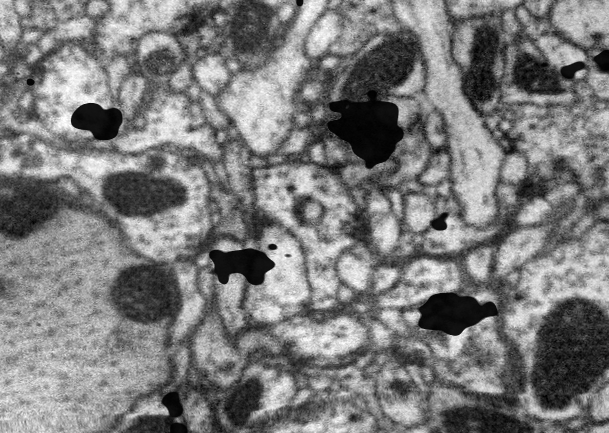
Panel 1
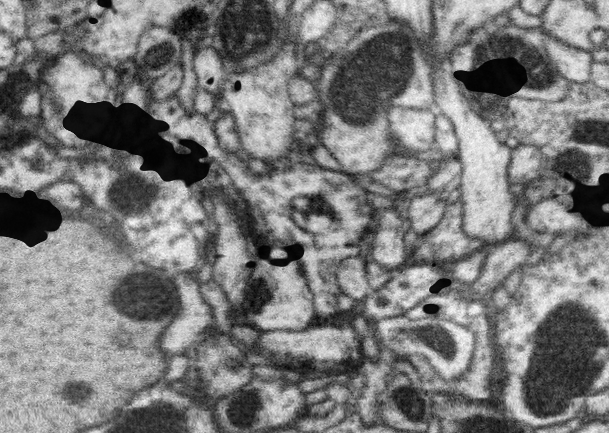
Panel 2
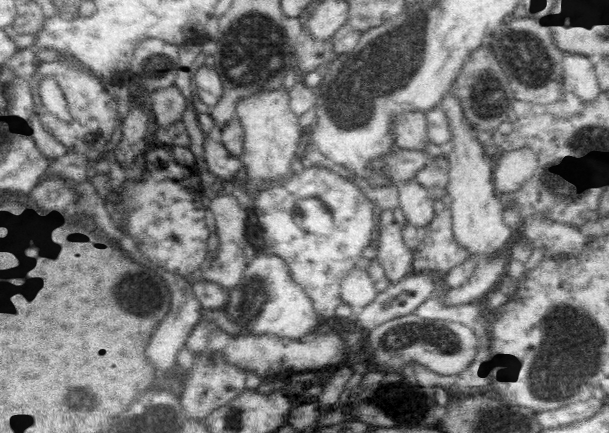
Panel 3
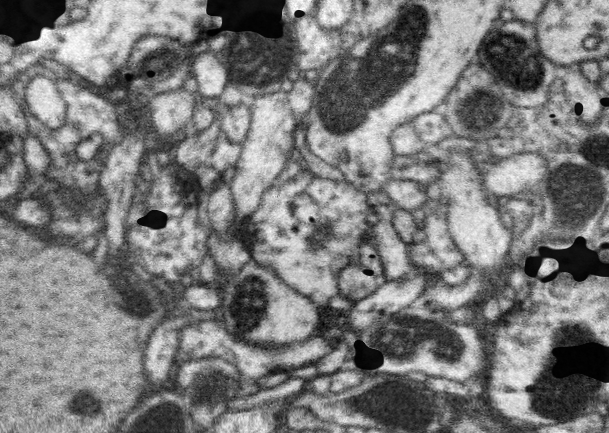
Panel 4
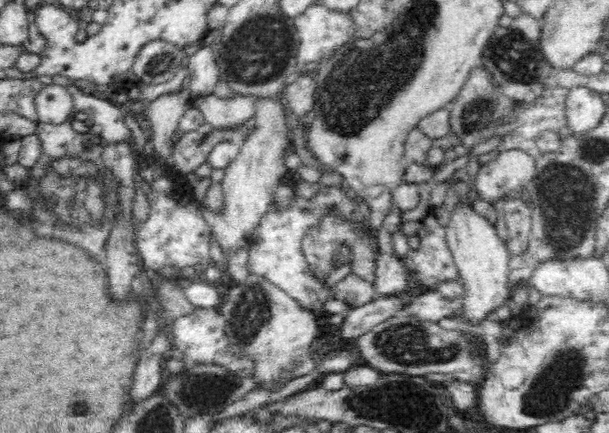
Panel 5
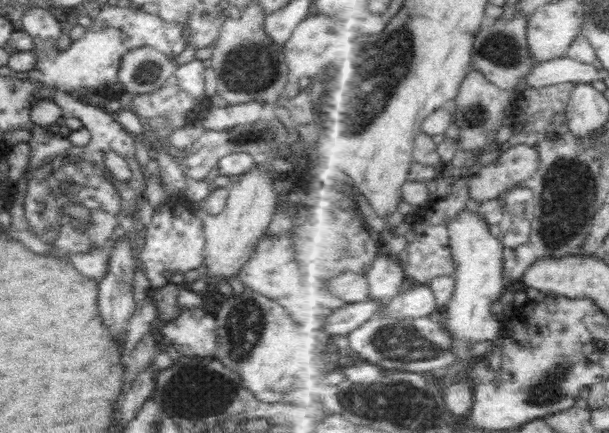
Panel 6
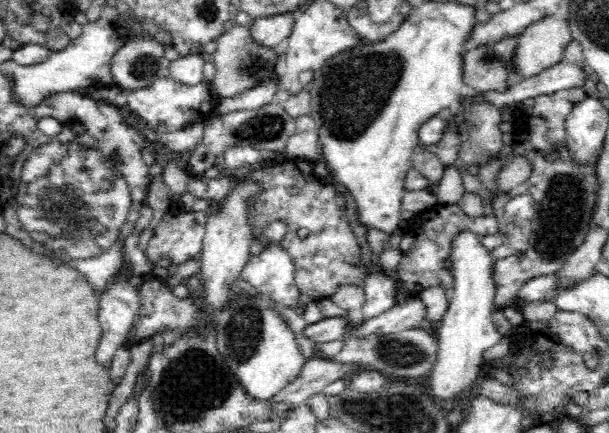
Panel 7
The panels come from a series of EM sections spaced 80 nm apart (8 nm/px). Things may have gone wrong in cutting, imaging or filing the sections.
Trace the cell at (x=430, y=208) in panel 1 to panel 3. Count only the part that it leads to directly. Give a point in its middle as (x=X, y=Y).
(x=419, y=204)

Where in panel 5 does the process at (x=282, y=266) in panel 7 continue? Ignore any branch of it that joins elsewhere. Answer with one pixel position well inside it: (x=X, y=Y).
(x=276, y=248)

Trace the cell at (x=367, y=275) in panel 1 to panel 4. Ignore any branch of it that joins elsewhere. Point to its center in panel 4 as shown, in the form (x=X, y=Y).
(x=356, y=281)

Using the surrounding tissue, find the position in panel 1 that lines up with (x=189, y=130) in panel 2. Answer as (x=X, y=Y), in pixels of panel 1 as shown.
(x=196, y=143)

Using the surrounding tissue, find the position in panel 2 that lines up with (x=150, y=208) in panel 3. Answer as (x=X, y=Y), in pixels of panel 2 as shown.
(x=147, y=208)

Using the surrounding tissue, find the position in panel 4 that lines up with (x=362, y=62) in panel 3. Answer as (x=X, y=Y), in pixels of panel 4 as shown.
(x=360, y=63)

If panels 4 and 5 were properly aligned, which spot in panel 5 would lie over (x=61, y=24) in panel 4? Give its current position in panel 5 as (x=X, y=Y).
(x=83, y=36)

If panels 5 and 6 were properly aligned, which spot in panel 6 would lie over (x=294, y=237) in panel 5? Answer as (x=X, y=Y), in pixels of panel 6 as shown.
(x=296, y=245)

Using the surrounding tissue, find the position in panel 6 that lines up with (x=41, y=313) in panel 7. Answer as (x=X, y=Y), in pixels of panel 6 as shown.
(x=40, y=320)

